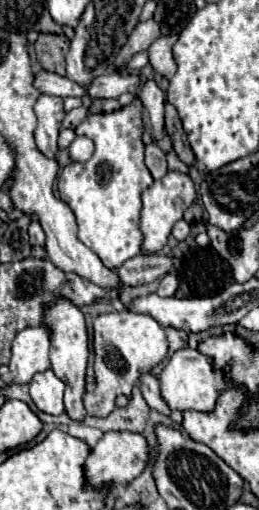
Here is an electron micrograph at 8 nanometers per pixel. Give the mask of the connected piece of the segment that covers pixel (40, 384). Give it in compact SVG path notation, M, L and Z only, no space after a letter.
M51 369L37 373L29 383L29 387L31 387L31 399L39 411L49 415L61 415L65 411L63 409L65 383Z

